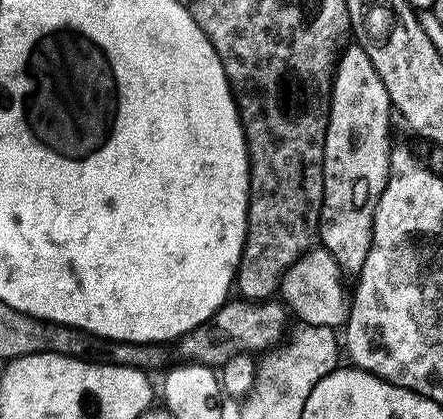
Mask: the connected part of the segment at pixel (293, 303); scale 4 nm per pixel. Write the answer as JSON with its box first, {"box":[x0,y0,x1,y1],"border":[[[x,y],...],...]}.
{"box":[278,246,350,329],"border":[[[323,246],[307,251],[284,275],[278,292],[279,298],[309,327],[340,329],[347,324],[350,291],[344,288],[345,268]]]}

